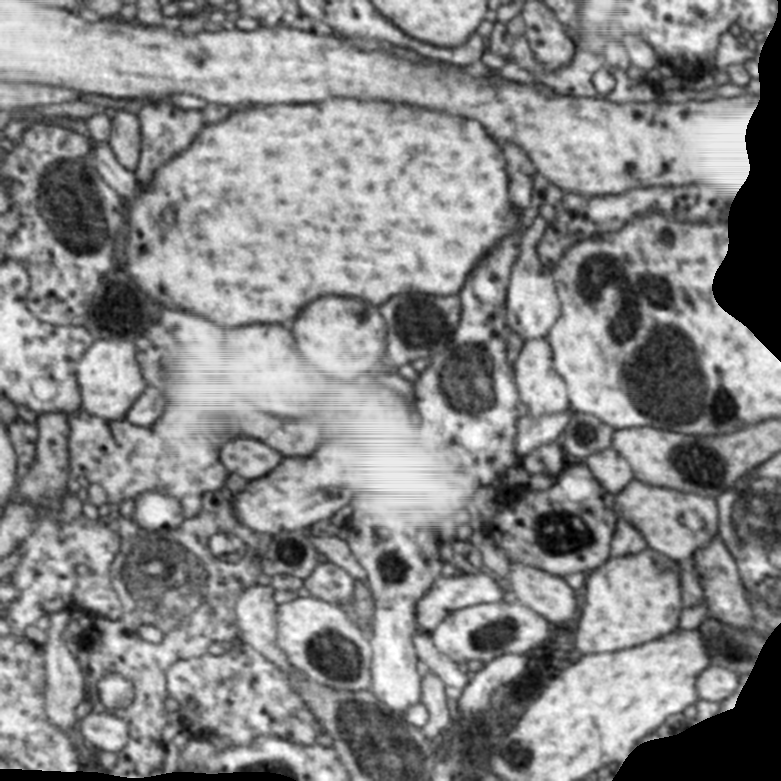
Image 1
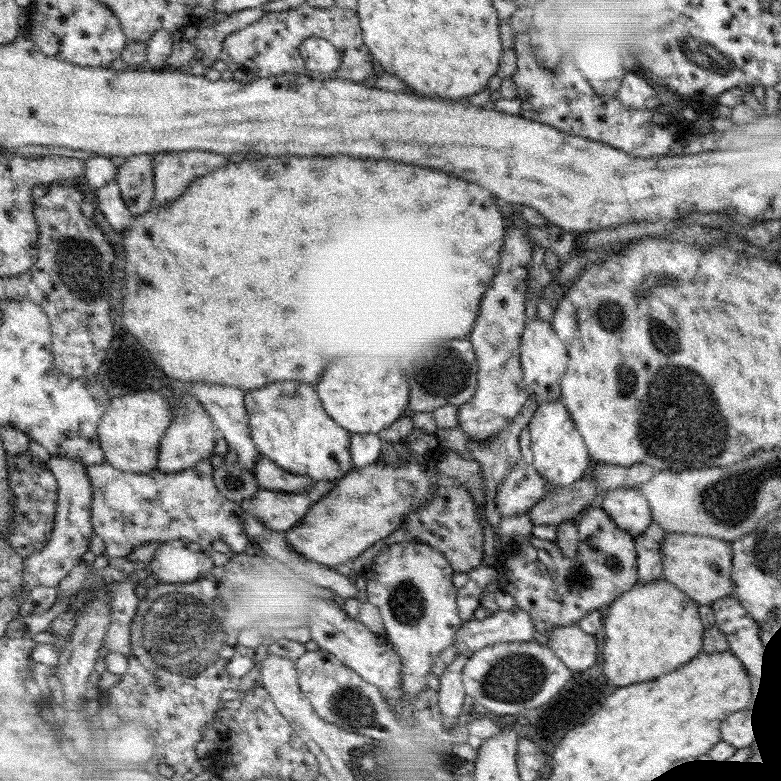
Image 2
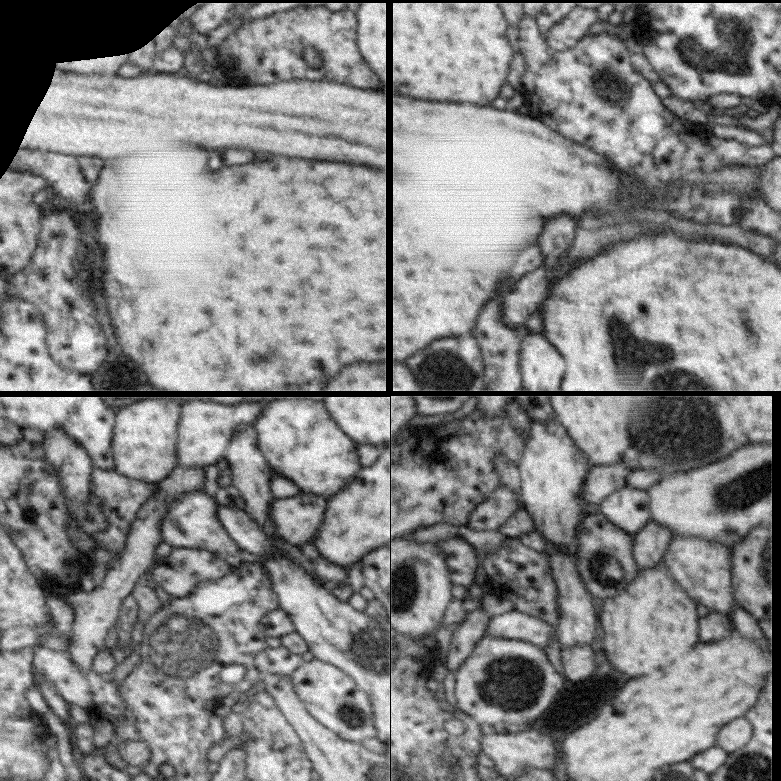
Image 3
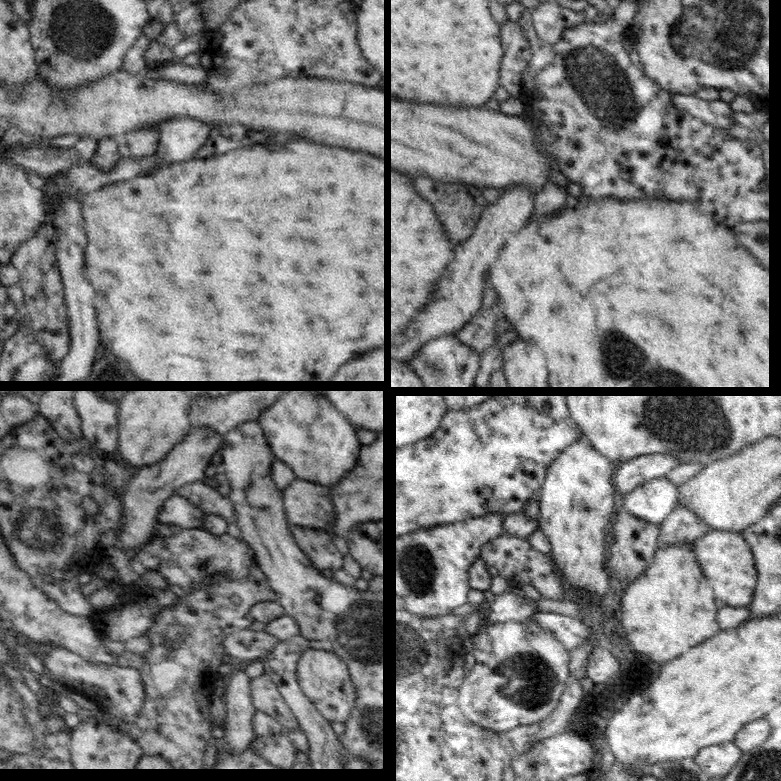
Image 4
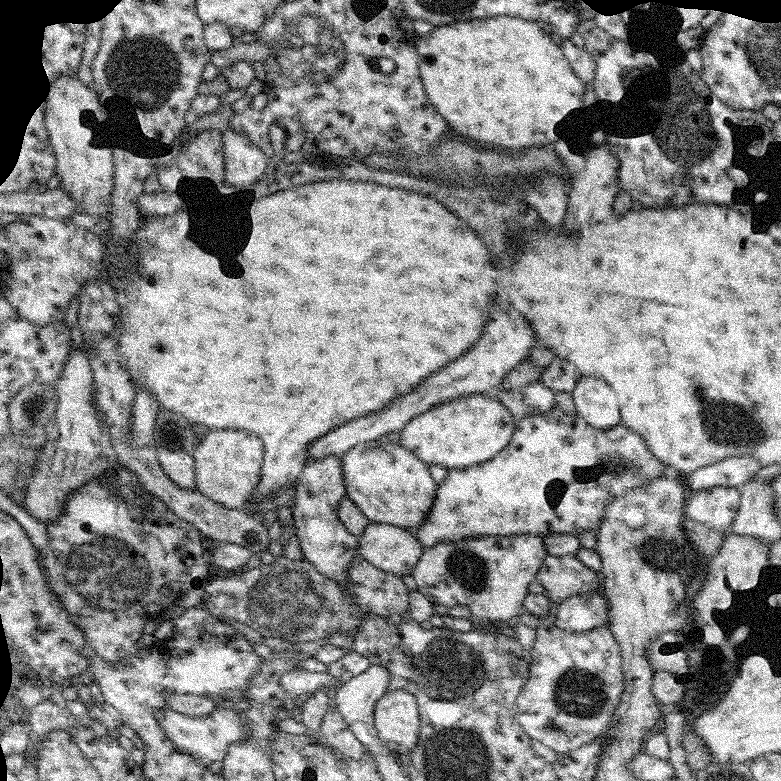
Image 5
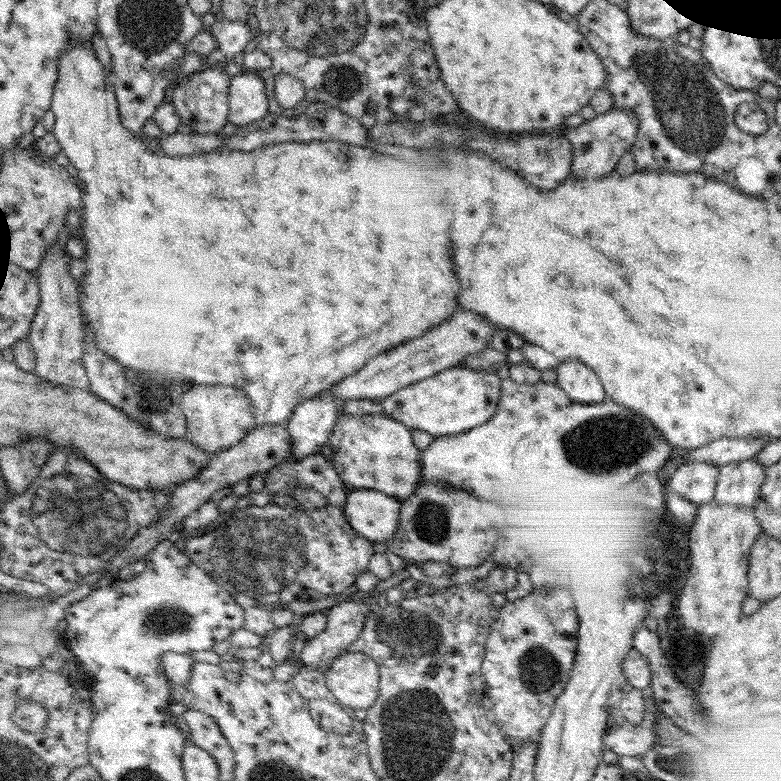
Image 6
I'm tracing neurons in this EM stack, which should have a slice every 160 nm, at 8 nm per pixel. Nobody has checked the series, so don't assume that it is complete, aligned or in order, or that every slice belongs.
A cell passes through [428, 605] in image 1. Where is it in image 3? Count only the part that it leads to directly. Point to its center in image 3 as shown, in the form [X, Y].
[514, 624]

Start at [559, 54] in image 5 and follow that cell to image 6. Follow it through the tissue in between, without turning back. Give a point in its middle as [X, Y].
[513, 65]

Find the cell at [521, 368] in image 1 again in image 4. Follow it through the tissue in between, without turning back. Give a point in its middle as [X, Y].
[577, 498]

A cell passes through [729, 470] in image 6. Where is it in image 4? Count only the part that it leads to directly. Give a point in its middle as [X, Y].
[681, 526]

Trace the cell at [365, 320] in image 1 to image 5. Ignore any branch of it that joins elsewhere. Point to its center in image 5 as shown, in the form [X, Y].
[465, 432]

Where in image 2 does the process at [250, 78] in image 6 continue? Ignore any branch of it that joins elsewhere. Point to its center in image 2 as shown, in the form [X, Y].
[174, 172]

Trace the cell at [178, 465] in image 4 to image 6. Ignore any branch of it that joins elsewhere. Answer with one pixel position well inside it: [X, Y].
[280, 271]

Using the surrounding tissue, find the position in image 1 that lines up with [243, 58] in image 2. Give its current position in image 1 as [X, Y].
[237, 9]

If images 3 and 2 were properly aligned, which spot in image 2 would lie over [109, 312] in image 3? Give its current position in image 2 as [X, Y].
[114, 310]

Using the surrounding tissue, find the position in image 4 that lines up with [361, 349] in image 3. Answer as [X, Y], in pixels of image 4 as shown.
[359, 337]

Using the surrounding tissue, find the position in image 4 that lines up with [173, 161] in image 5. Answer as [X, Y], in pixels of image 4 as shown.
[113, 121]

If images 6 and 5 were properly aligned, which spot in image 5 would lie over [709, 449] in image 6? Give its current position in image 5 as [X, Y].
[734, 464]

